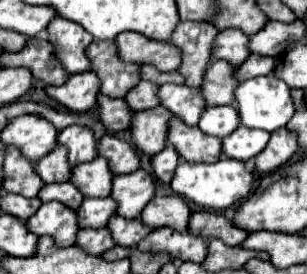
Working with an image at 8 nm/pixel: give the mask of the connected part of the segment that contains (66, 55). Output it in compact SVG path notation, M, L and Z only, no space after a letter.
M54 17L48 23L48 41L54 45L54 55L66 73L84 73L90 69L90 61L84 49L92 43L92 35L84 31L78 23Z

